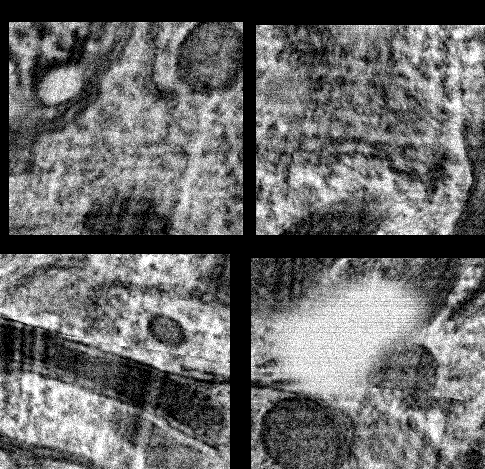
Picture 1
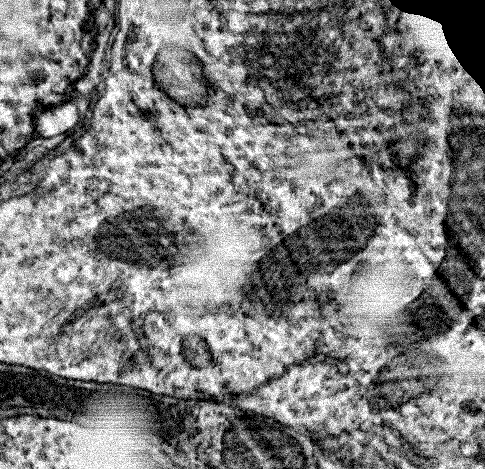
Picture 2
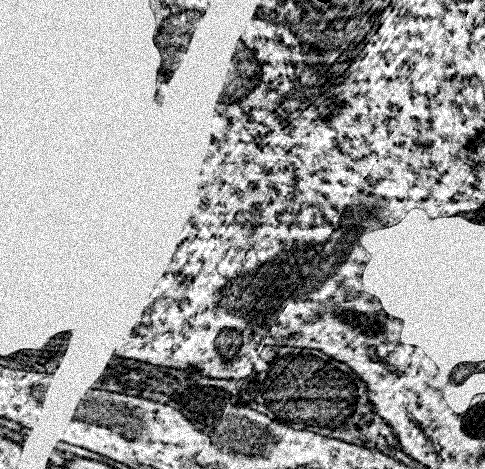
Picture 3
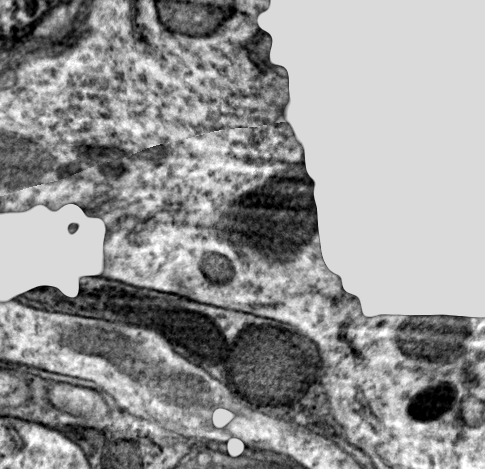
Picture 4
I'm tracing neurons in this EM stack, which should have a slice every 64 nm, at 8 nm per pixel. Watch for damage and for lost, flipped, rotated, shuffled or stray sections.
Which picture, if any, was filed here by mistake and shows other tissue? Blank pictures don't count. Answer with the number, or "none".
none

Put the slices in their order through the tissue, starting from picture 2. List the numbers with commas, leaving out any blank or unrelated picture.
2, 1, 4, 3

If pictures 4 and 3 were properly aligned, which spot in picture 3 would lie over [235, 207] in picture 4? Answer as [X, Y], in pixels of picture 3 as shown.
[244, 279]

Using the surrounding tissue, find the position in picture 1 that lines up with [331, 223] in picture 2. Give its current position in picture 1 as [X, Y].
[329, 219]

